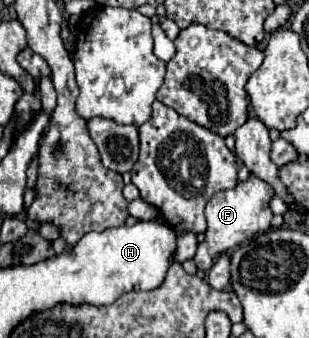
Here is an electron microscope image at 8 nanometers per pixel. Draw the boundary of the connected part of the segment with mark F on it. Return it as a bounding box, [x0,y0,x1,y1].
[193,174,275,272]

